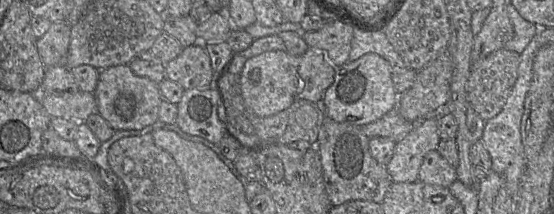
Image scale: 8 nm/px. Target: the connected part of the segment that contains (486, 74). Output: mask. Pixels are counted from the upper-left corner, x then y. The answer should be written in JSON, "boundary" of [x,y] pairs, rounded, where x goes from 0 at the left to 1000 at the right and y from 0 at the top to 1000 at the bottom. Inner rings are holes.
{"boundary":[[[904,224],[868,285],[850,299],[841,393],[843,463],[875,570],[895,547],[908,514],[933,374],[937,290],[939,252]]]}

